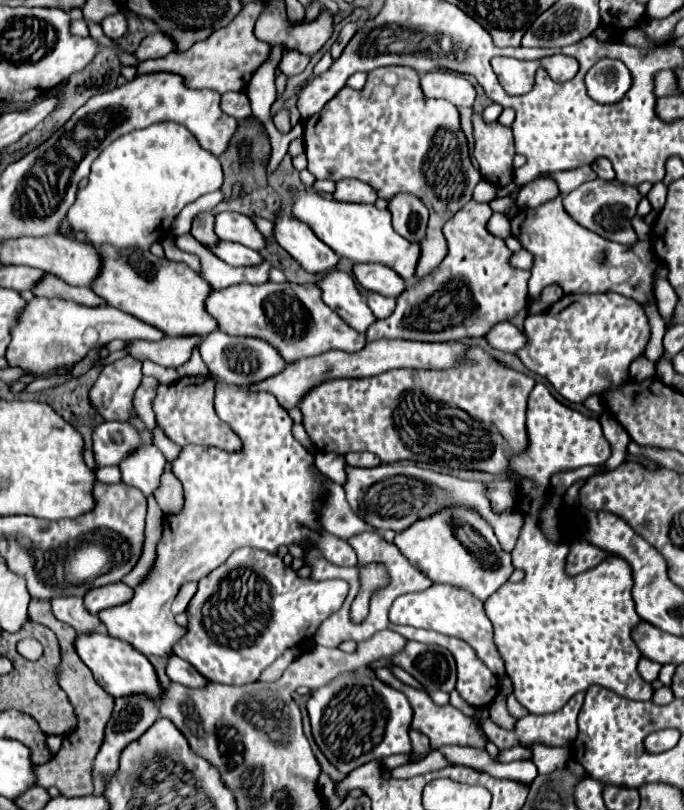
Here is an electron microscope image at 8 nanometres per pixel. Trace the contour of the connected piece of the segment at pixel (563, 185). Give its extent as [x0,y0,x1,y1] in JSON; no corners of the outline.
[548,167,596,195]

